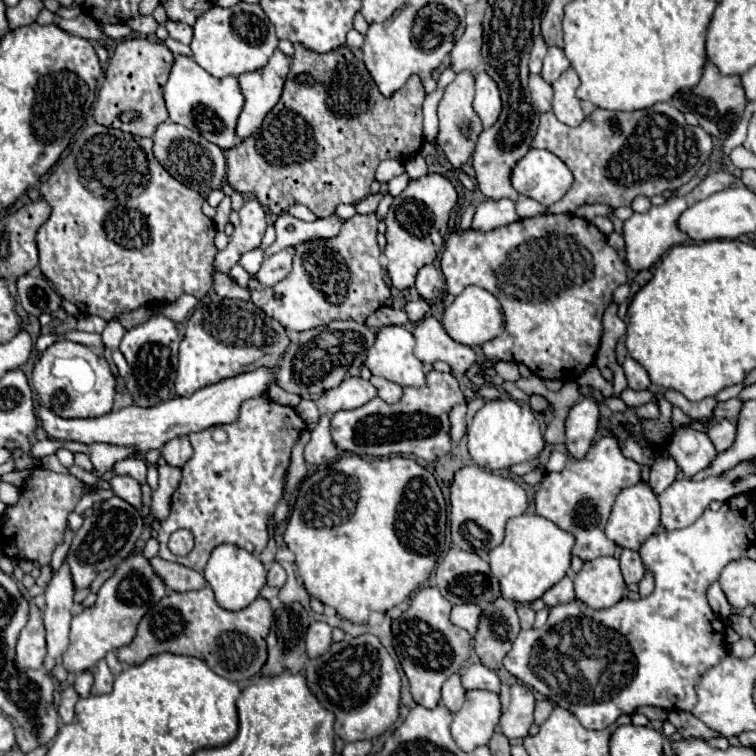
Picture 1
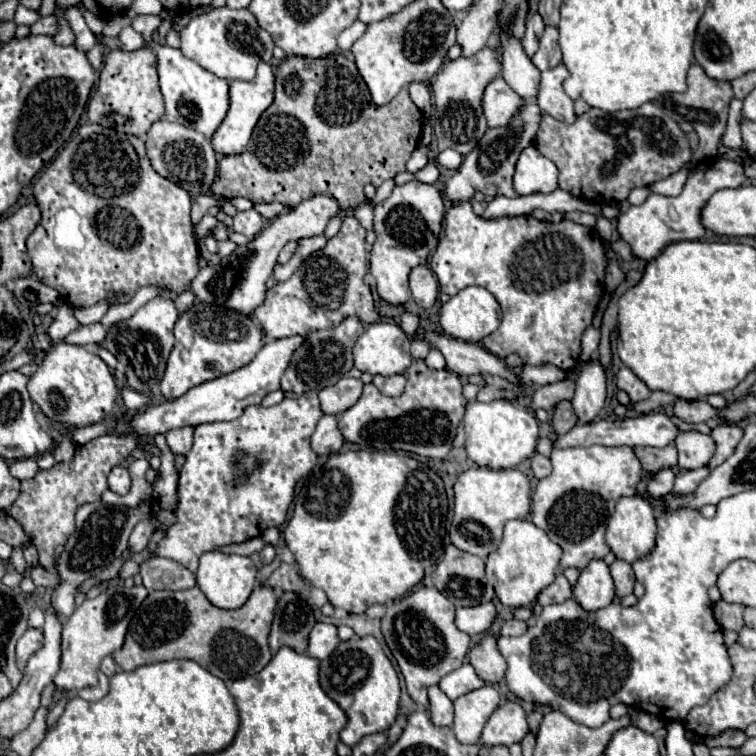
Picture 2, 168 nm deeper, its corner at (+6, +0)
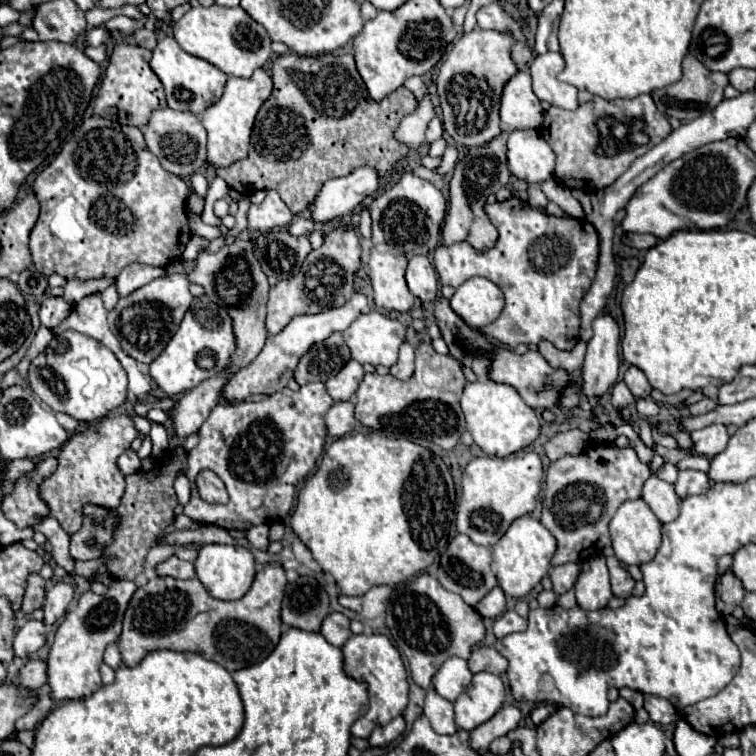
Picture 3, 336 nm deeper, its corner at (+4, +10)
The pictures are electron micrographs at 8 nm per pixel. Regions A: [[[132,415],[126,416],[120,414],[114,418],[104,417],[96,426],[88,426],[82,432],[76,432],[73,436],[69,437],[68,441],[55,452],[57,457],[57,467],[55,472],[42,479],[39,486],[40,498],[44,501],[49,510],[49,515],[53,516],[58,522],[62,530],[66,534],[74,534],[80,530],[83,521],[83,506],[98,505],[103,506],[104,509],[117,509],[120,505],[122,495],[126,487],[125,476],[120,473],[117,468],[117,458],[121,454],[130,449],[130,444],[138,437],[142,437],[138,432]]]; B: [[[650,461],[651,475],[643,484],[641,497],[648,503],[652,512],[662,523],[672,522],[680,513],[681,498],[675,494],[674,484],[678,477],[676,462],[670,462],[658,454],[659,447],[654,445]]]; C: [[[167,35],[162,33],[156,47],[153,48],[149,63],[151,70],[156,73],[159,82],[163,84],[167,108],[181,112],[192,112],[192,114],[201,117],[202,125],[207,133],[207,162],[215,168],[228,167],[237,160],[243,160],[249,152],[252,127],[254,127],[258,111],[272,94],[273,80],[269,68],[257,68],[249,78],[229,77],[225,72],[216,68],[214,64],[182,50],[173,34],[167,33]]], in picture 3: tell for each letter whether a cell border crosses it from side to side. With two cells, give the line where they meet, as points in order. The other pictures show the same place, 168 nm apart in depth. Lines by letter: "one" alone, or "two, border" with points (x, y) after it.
A: one
B: two, border (666, 459), (656, 471), (656, 475), (673, 485)
C: two, border (228, 76), (221, 96), (201, 116)

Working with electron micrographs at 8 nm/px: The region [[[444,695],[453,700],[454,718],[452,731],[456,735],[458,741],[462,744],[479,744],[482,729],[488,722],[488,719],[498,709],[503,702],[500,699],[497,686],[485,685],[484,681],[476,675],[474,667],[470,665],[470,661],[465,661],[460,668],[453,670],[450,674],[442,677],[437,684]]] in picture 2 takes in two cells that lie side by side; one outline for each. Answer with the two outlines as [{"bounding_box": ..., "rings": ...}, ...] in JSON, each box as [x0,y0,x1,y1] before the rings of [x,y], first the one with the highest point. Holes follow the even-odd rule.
[{"bounding_box":[437,661,485,700],"rings":[[[465,661],[460,668],[453,670],[450,674],[442,677],[437,684],[444,695],[450,700],[457,700],[460,696],[472,692],[485,685],[484,681],[476,675],[474,667],[470,665],[470,661]]]},{"bounding_box":[451,685,503,744],"rings":[[[484,685],[453,701],[454,718],[451,728],[462,744],[479,744],[482,729],[503,702],[496,689],[495,685]]]}]

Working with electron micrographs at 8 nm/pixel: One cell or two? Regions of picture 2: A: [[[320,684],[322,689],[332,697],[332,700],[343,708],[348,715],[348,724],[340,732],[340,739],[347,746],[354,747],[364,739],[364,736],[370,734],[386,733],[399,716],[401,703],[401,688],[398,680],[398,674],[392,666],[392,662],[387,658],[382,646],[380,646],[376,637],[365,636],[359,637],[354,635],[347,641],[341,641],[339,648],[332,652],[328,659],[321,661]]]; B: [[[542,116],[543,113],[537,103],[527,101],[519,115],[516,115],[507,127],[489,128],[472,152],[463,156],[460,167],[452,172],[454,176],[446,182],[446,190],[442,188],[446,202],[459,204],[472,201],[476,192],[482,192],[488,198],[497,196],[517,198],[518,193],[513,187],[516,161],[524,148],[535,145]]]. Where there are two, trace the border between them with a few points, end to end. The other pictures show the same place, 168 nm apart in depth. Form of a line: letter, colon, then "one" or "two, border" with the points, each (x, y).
A: one
B: one

